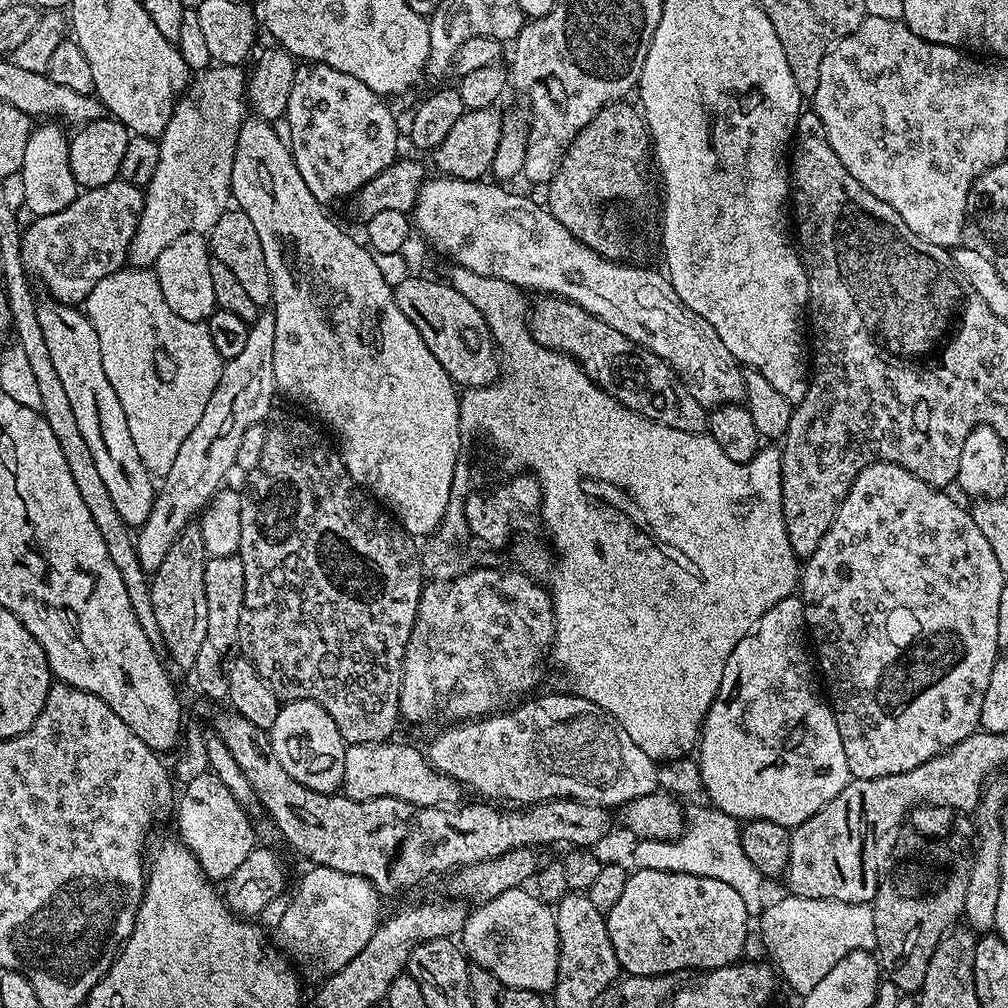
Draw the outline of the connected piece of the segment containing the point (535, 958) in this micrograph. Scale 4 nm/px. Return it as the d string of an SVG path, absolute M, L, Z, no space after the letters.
M524 886L511 888L477 904L480 905L473 907L464 919L462 933L462 947L469 961L477 968L490 970L504 988L551 993L556 985L560 953L553 909L538 902Z

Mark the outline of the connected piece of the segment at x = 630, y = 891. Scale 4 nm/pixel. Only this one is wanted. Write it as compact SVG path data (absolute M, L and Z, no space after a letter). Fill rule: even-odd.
M636 868L629 875L622 898L606 913L610 942L621 969L630 976L667 976L687 968L711 970L737 963L748 944L750 917L746 902L726 882L699 872L667 872Z

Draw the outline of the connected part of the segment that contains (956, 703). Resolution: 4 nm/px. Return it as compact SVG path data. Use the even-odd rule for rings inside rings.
M871 464L870 466L866 466L858 474L858 478L854 478L854 482L850 486L850 490L846 494L842 506L838 506L838 514L834 514L834 522L830 522L830 530L826 530L826 534L822 534L822 542L818 542L818 550L814 550L814 554L810 554L806 557L802 564L802 571L798 581L798 595L800 599L804 601L804 622L806 625L806 632L810 637L811 647L814 649L814 660L818 665L818 672L822 677L822 684L826 692L826 687L828 687L829 693L827 692L827 695L830 697L834 718L838 722L838 734L842 734L842 750L846 750L848 775L858 780L882 778L890 774L902 774L906 770L914 770L914 766L922 766L922 762L930 762L930 758L939 756L941 752L955 746L956 743L962 742L964 738L980 728L982 698L986 695L986 686L990 686L990 674L994 670L996 657L999 656L1002 651L1002 645L998 638L998 602L1002 602L1002 586L1006 583L1006 575L1002 567L998 566L998 561L994 558L994 553L985 535L983 535L982 531L978 530L978 526L974 524L974 518L972 517L971 511L969 511L967 507L963 508L958 501L951 500L951 498L947 496L948 494L947 491L932 488L926 482L922 482L922 478L914 478L914 474L910 474L910 470L906 470L897 464Z

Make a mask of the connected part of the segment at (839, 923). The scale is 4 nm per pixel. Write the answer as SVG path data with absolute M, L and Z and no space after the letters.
M784 894L781 900L776 900L767 905L758 917L760 923L760 936L764 939L764 948L773 956L775 967L779 975L784 976L792 983L792 988L797 994L803 994L814 990L842 958L851 952L863 952L875 949L874 938L874 914L871 904L851 904L850 902L838 902L837 900L823 900L822 898L802 898Z

